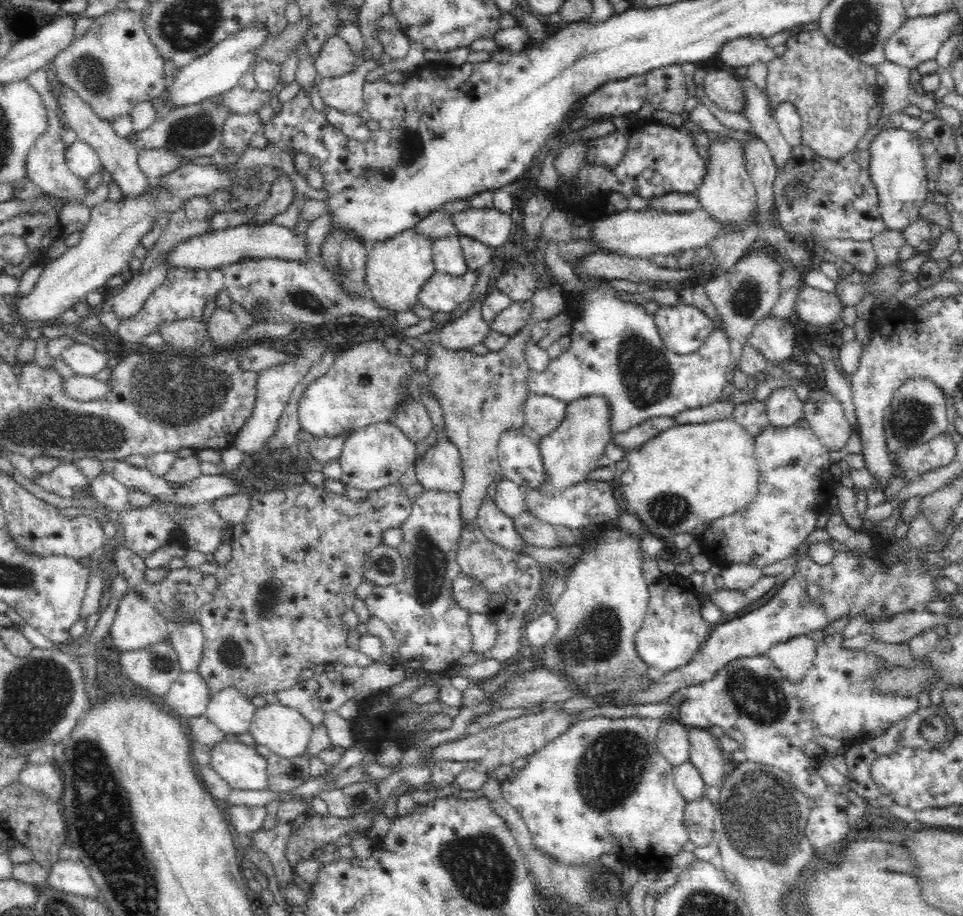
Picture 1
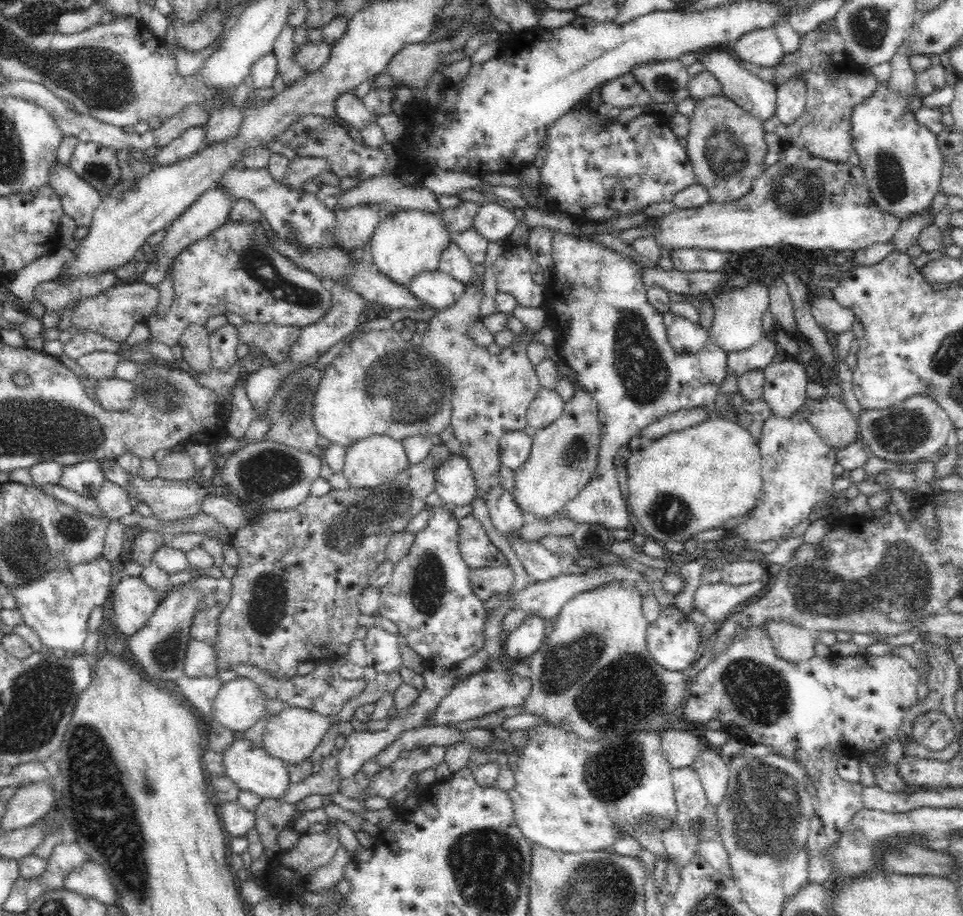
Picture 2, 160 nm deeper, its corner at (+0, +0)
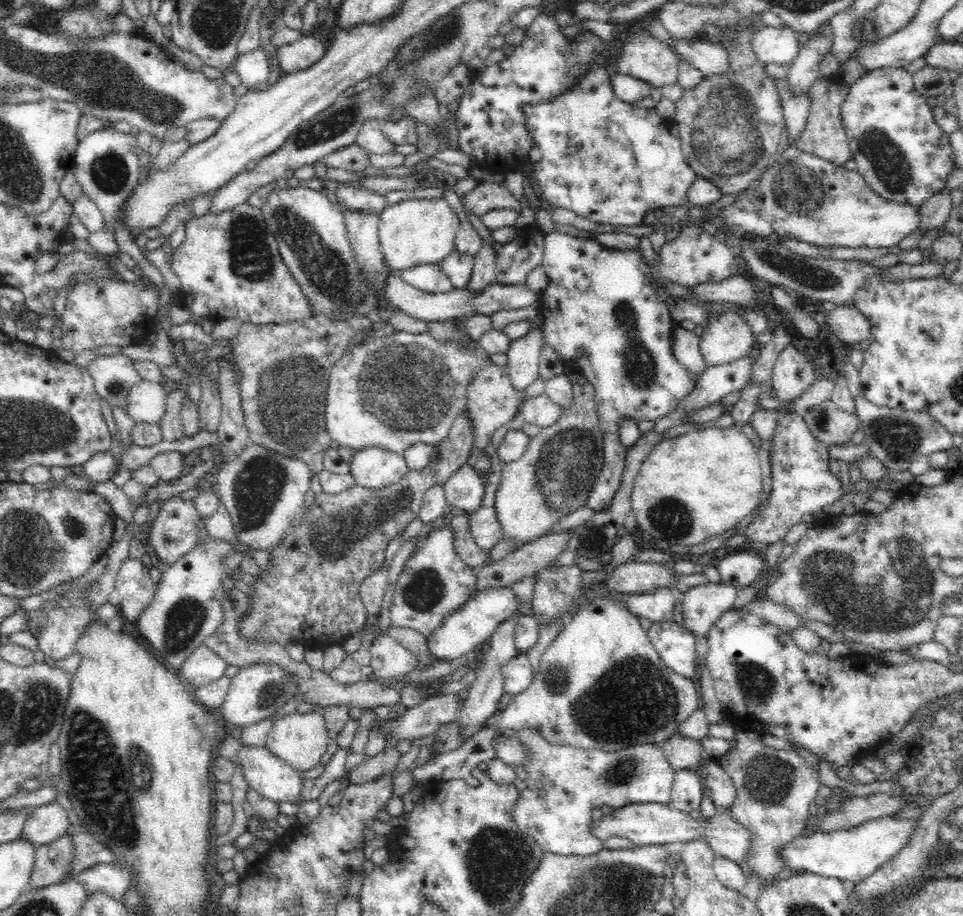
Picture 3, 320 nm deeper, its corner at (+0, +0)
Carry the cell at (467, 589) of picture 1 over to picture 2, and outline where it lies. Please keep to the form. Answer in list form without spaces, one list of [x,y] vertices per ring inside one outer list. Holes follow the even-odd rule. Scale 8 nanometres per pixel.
[[[508,565],[470,569],[469,572],[473,593],[483,601],[488,600],[492,594],[511,592],[514,584],[514,571]]]

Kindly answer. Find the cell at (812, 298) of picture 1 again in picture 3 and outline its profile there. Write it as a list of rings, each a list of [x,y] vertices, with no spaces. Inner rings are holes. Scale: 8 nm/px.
[[[846,305],[836,306],[831,312],[826,312],[827,326],[840,340],[847,344],[854,344],[868,340],[871,333],[871,324],[868,318],[856,307]]]

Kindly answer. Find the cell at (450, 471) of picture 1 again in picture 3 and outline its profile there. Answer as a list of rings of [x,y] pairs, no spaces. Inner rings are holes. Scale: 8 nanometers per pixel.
[[[464,465],[456,470],[440,489],[446,494],[448,507],[472,513],[483,505],[485,484],[479,472],[470,466]]]

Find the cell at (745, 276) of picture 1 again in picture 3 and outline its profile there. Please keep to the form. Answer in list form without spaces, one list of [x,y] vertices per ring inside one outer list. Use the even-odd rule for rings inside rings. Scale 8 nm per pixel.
[[[722,311],[717,320],[708,322],[699,337],[700,355],[707,367],[734,362],[756,346],[750,326],[732,311]]]

